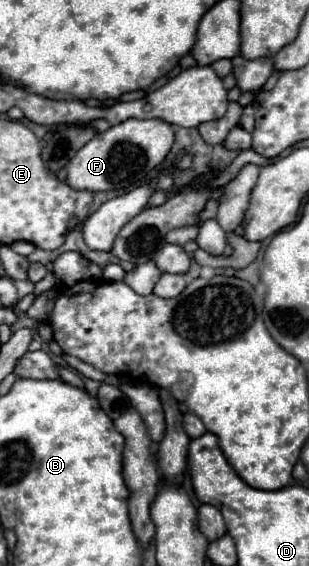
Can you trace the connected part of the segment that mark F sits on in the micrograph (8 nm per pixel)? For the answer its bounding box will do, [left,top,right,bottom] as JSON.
[67,119,175,191]

